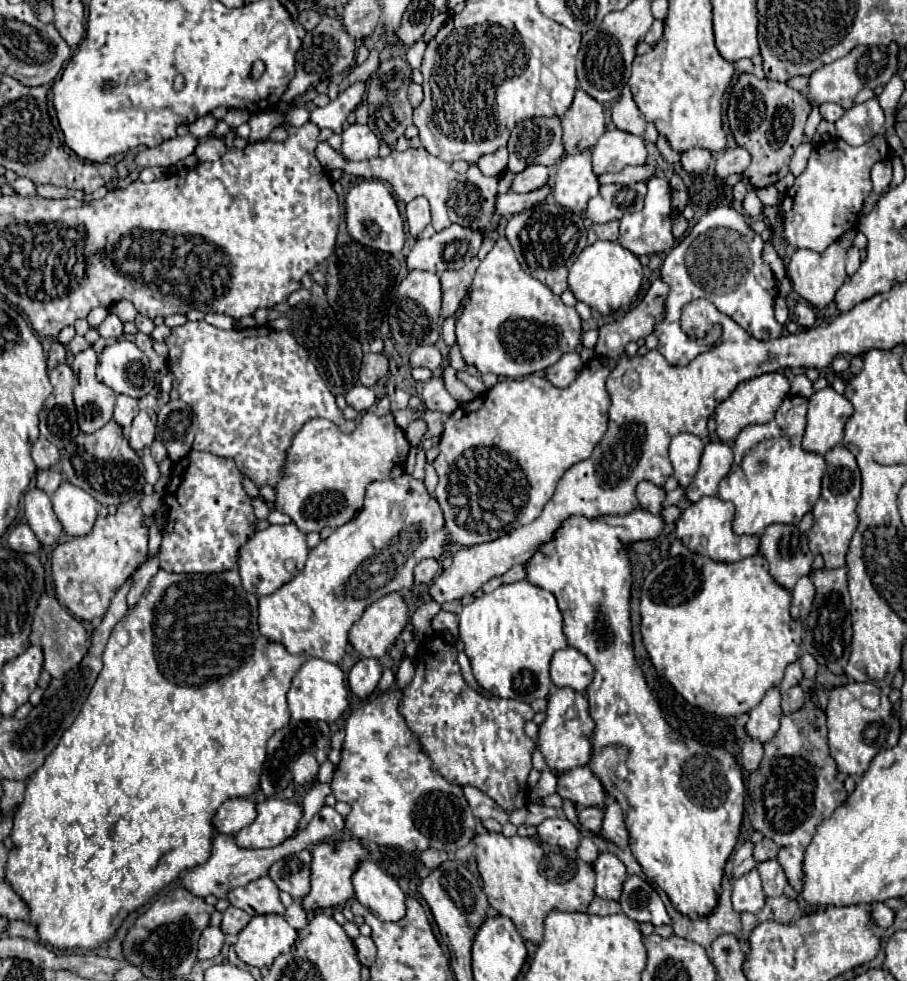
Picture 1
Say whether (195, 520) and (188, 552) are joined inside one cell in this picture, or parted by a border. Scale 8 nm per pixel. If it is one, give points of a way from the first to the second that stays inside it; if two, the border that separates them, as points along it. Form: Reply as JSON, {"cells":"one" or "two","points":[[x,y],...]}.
{"cells":"one","points":[[190,550]]}

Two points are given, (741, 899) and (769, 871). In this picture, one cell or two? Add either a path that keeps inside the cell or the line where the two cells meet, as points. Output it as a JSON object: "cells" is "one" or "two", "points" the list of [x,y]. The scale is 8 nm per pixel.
{"cells":"two","points":[[755,869],[759,872],[762,881],[762,886],[767,897]]}

